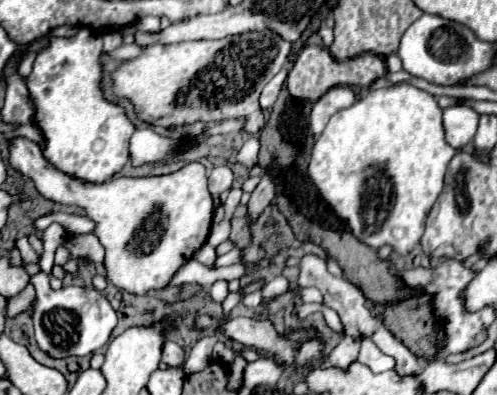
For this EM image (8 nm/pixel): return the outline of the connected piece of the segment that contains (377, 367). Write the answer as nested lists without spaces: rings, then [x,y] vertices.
[[[369,338],[361,340],[361,352],[359,352],[359,362],[363,362],[365,366],[369,366],[373,372],[385,372],[391,370],[395,360],[391,356],[385,356],[379,348],[375,348],[375,344]]]

